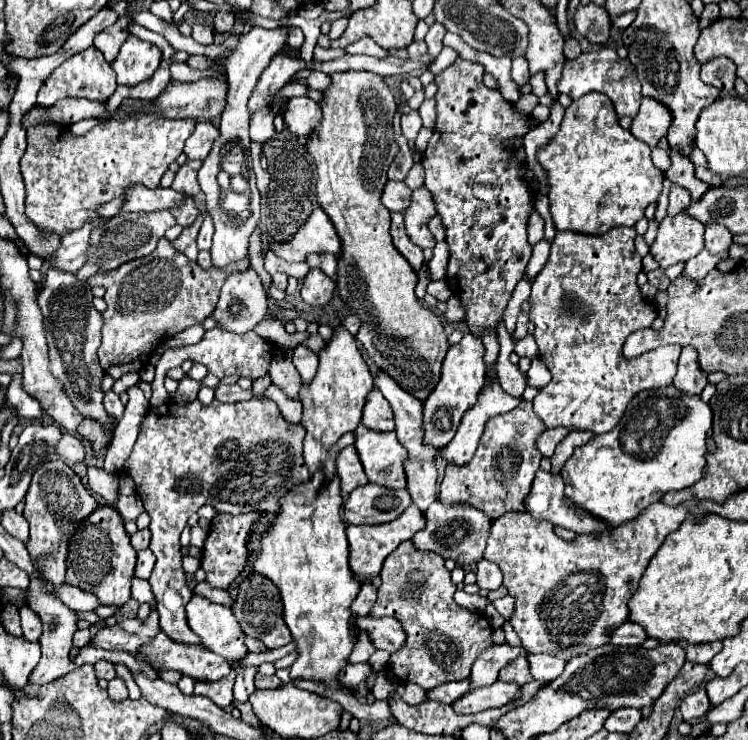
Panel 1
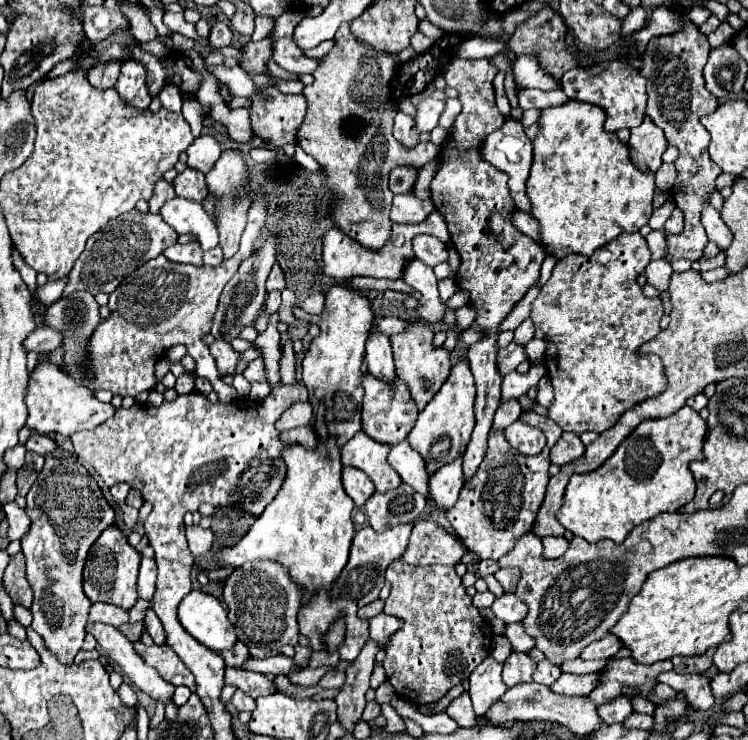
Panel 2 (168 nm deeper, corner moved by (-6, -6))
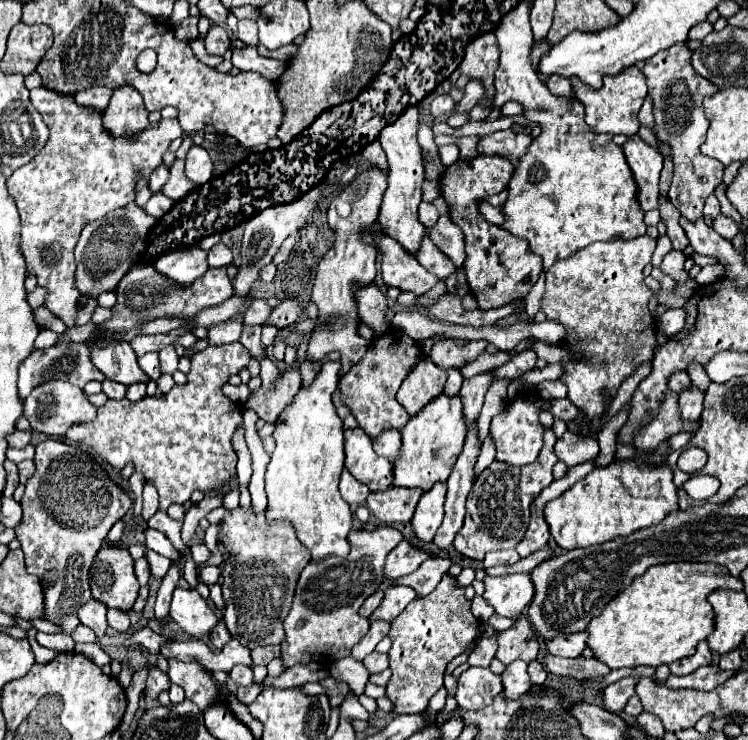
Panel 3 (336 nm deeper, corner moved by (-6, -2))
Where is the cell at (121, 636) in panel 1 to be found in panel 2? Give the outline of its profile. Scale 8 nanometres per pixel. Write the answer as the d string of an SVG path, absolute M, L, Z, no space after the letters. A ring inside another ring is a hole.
M134 642L134 648L140 652L140 656L144 656L146 664L156 668L160 672L160 676L164 676L164 680L168 680L174 686L184 684L184 686L192 688L192 692L196 692L192 672L182 664L182 660L172 652L172 648L168 644L146 646L142 642Z

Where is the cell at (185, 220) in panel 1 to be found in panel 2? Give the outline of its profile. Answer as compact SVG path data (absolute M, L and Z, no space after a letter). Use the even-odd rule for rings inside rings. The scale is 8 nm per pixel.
M164 178L158 180L156 186L154 186L154 194L152 194L152 198L148 200L148 204L150 204L150 212L156 214L156 212L160 210L160 204L164 204L166 200L170 200L172 196L174 196L174 188L172 188L172 184L166 182Z

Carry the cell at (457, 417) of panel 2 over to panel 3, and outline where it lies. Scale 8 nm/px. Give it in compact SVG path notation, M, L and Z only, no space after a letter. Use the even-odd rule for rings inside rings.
M442 392L402 428L402 458L394 464L394 486L430 490L432 484L446 480L462 452L464 438L466 420L462 400L460 396L448 396Z

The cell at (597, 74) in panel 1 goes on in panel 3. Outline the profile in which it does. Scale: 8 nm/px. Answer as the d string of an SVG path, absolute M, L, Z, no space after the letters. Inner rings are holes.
M636 66L626 68L616 76L606 76L606 84L600 90L588 88L588 84L584 84L576 76L570 78L570 84L574 96L586 106L586 124L592 128L592 132L608 132L608 134L624 134L624 136L632 136L638 132L640 128L638 112L646 98L646 80Z

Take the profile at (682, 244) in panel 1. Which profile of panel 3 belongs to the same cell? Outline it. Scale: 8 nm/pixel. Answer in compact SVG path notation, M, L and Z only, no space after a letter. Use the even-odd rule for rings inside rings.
M676 44L664 52L646 60L644 76L648 84L648 96L654 102L654 120L656 120L656 134L660 140L672 146L672 160L674 160L674 178L668 192L668 200L680 210L680 214L696 222L704 218L704 202L714 192L714 188L722 182L724 166L718 160L712 160L700 152L700 146L706 140L708 120L704 116L702 100L718 92L718 88L696 74L692 68L692 50L688 44Z

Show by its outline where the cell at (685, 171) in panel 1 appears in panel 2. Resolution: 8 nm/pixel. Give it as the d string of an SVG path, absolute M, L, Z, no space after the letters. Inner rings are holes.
M712 204L708 208L704 208L704 216L702 216L702 224L706 228L708 238L718 244L722 250L728 248L728 244L732 244L732 232L730 228L720 220L720 214L712 208Z

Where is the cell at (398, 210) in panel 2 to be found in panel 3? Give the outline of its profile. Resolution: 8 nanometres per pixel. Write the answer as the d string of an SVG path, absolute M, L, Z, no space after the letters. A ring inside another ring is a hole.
M420 202L420 222L426 226L426 228L432 228L436 222L438 222L438 210L434 208L432 202Z

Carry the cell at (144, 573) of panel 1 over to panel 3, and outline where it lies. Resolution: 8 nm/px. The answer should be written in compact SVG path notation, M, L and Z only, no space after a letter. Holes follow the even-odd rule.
M140 558L134 562L134 572L136 572L136 578L140 582L140 586L148 586L150 582L150 566L146 562L146 558Z

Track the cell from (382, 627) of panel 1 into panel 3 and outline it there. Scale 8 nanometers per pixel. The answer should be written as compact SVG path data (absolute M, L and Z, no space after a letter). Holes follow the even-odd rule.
M392 586L384 592L384 600L382 604L376 608L376 612L372 612L372 616L368 618L372 620L388 620L392 622L396 616L400 616L406 606L416 598L416 592L410 586Z

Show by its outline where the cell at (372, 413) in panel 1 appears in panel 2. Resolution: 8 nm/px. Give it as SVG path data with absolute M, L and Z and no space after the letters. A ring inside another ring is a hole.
M364 374L362 380L364 388L364 400L362 400L362 430L376 442L382 444L396 444L408 436L408 432L414 428L414 422L418 418L418 410L414 400L410 398L408 386L402 380L394 382L382 382L374 378L372 374Z

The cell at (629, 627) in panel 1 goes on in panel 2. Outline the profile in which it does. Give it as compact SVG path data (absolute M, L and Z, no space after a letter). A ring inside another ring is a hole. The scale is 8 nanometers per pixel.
M608 634L608 636L604 636L604 638L600 638L600 640L592 642L592 644L588 644L588 646L582 650L580 658L582 658L582 660L610 658L610 656L614 656L618 650L620 650L620 640L616 640L616 636L612 636L612 634Z

